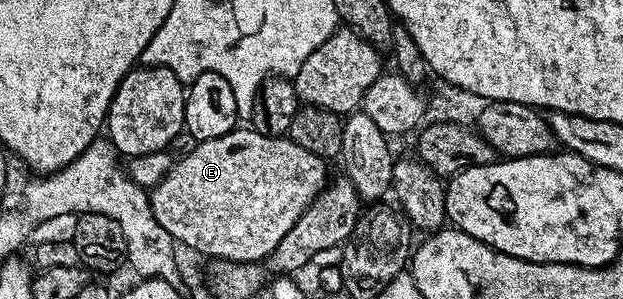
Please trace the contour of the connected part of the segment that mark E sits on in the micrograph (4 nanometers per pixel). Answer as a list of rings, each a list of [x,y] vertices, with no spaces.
[[[237,128],[226,136],[196,142],[193,147],[185,158],[173,161],[170,172],[150,191],[150,197],[154,218],[172,241],[190,244],[208,260],[263,263],[330,181],[325,159],[298,148],[287,136],[272,138],[255,128]]]

